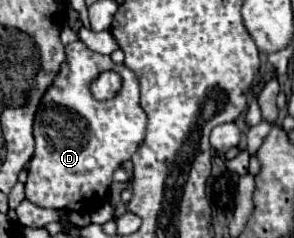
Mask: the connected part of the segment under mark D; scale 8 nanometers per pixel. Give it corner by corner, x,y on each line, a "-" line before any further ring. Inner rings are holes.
71,42
65,46
65,62
61,64
51,88
43,94
35,122
33,122
33,136
35,136
35,156
29,164
29,178
25,184
25,194
31,202
41,208
65,208
65,210
81,210
87,202
101,202
105,200
107,188
111,186
113,172
125,162
131,160
141,138
145,136
145,112
139,108
139,84
135,74
125,68
123,64
113,64
109,56
97,54
89,50
83,42
-
113,70
119,76
125,76
125,82
117,96
111,100
97,100
91,94
91,82
103,72

